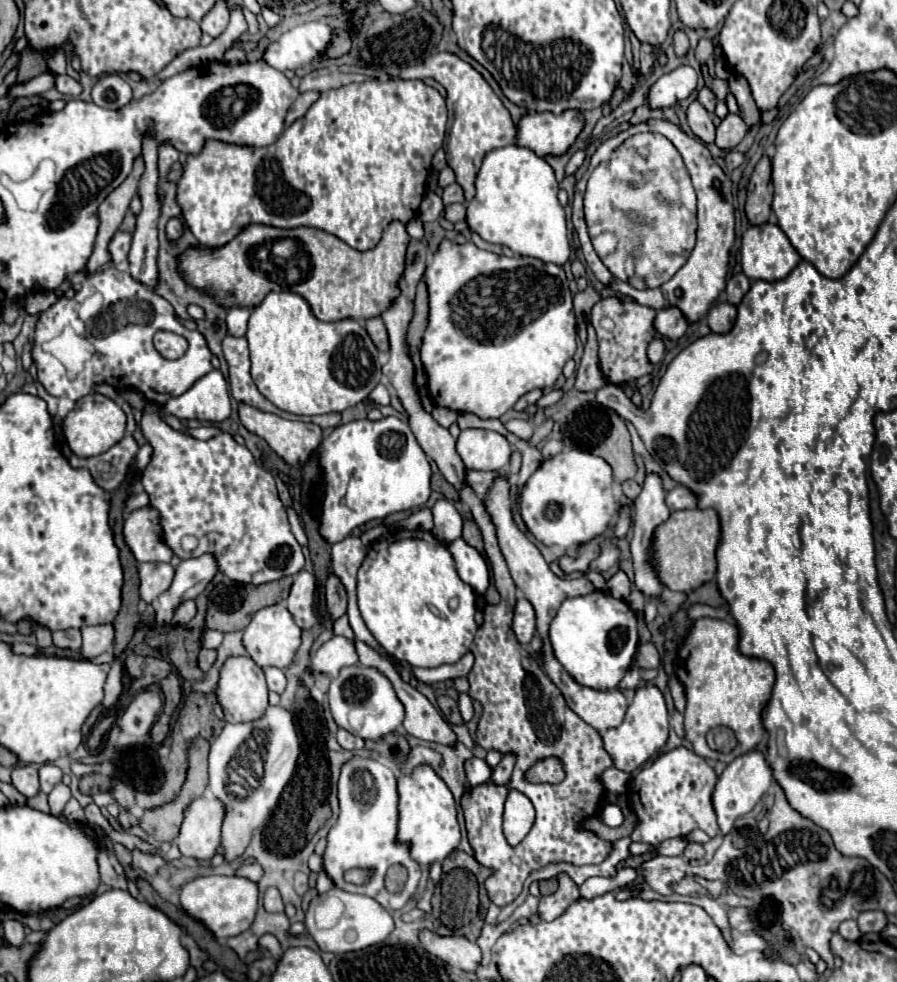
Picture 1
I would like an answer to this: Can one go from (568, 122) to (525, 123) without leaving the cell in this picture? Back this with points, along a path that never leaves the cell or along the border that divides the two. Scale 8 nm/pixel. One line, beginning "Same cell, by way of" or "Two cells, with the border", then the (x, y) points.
Same cell, by way of (532, 119)

